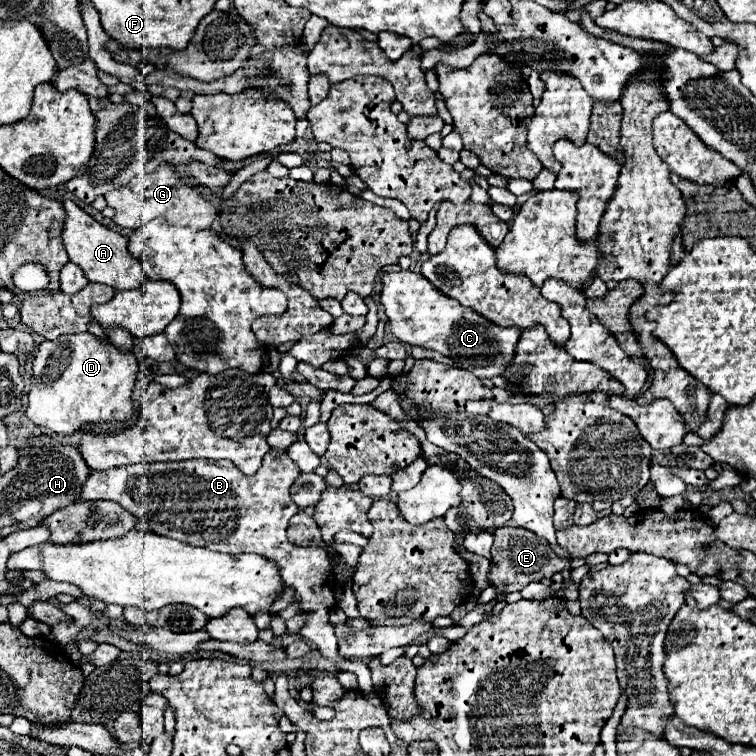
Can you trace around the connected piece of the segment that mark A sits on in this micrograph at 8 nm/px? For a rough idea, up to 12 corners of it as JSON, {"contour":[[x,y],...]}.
{"contour":[[72,200],[62,240],[90,282],[116,290],[146,280],[128,240]]}

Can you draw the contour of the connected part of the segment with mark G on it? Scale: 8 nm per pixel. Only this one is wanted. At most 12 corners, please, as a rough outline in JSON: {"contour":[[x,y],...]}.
{"contour":[[170,164],[104,198],[122,228],[162,216],[210,228],[218,210]]}

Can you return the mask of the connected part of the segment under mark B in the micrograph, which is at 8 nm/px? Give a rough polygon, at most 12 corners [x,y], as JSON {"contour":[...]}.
{"contour":[[272,448],[254,476],[230,460],[92,472],[114,500],[156,534],[278,564],[302,636],[338,656],[328,552],[286,536],[298,466]]}

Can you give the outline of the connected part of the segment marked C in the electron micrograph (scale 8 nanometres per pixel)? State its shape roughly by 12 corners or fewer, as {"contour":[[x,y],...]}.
{"contour":[[412,270],[382,274],[400,342],[436,350],[482,380],[516,356],[504,328]]}

